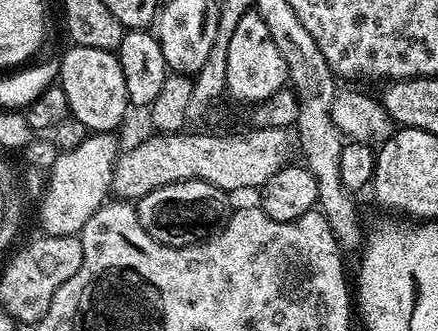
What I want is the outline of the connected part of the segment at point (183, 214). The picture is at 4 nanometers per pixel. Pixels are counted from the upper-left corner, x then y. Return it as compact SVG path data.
M178 181L162 185L140 198L135 204L136 216L142 229L146 229L146 233L150 233L154 241L171 247L185 247L199 243L201 239L206 239L225 227L230 214L228 199L229 196L222 189L206 181Z

